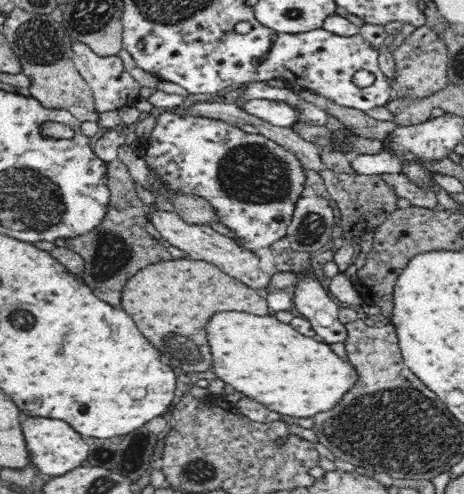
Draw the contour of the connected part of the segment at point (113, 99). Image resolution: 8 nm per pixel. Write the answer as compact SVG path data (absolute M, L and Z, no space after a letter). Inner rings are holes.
M75 42L72 44L73 61L75 67L89 84L95 100L98 114L107 110L118 110L122 107L135 105L140 100L140 84L124 69L124 64L118 55L100 56L86 44Z

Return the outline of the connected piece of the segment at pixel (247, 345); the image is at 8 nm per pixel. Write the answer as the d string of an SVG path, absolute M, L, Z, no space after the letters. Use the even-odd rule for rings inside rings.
M216 312L207 326L206 338L212 352L211 371L224 383L274 412L295 419L313 417L334 408L358 382L356 369L334 354L328 344L300 334L273 315Z

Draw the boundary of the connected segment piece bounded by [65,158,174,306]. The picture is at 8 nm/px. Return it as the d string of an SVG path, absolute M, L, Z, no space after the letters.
M118 158L107 162L107 185L110 191L109 203L102 222L89 233L66 239L68 249L80 254L84 259L84 272L79 276L100 300L121 306L121 293L124 284L150 264L174 260L168 249L158 244L146 232L146 218L142 201L134 190L135 180L127 166Z

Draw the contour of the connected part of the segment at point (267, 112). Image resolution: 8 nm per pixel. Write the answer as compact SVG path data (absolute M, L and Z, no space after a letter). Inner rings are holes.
M254 98L244 104L238 104L246 113L265 120L274 126L288 128L298 122L298 107L290 103Z

